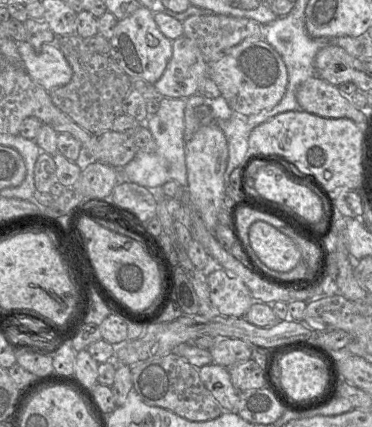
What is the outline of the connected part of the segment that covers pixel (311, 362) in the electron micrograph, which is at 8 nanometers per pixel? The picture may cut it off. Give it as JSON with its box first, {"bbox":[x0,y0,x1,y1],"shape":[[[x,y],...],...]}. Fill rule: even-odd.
{"bbox":[274,351,327,400],"shape":[[[303,351],[282,354],[274,359],[277,381],[290,399],[302,400],[319,395],[327,381],[326,364]]]}

